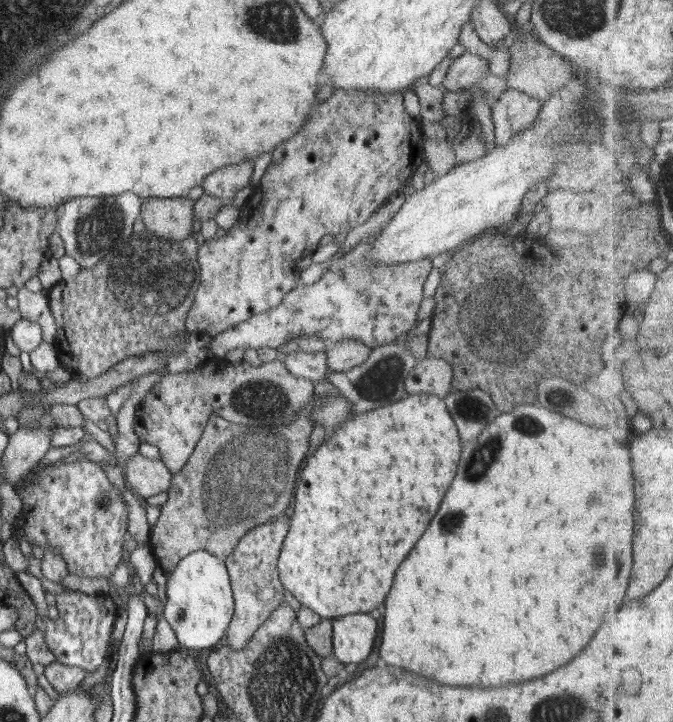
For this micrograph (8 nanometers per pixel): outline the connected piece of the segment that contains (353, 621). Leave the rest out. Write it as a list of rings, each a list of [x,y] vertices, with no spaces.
[[[356,613],[332,620],[333,656],[343,664],[360,664],[372,652],[378,624],[368,613]]]

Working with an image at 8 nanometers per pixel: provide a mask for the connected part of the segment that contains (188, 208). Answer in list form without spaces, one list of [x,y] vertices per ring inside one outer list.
[[[148,197],[141,206],[146,231],[166,239],[184,240],[192,231],[195,202],[186,197]]]

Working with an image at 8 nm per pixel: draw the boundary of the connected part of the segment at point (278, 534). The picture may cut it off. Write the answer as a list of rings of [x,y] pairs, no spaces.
[[[284,513],[271,524],[259,525],[242,536],[232,554],[225,557],[225,565],[230,578],[236,608],[228,625],[226,646],[240,650],[252,640],[256,629],[270,617],[270,613],[284,602],[284,588],[279,579],[277,562],[282,548],[282,540],[288,532],[288,518]]]

